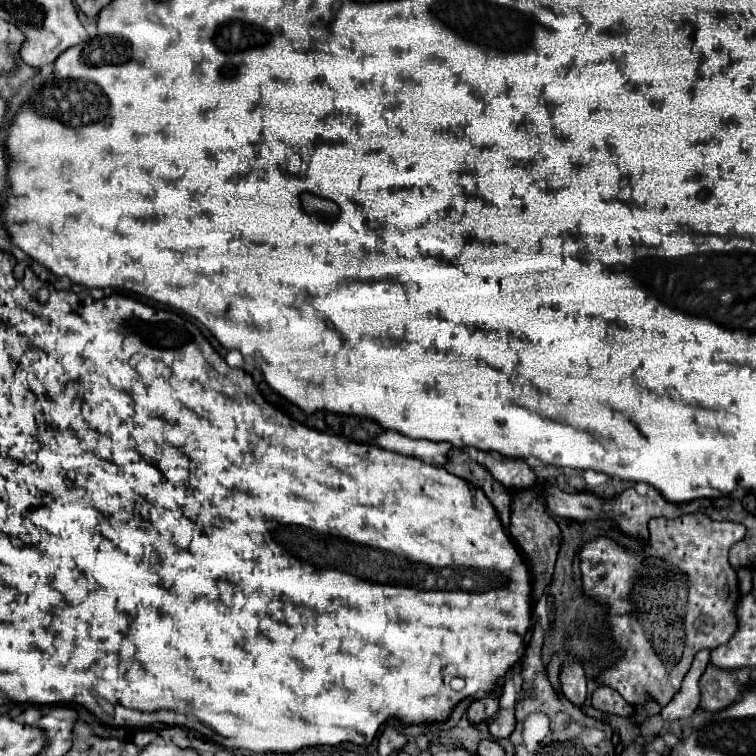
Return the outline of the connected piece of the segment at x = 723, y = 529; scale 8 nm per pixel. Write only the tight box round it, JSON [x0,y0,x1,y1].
[579,513,745,707]

